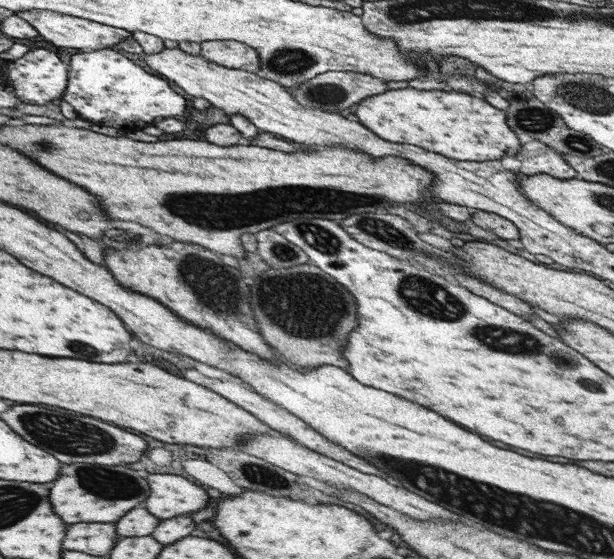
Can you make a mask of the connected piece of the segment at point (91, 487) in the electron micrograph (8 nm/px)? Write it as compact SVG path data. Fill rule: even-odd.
M86 463L65 465L63 475L59 475L59 479L51 487L51 503L55 503L55 511L59 511L59 515L63 515L63 519L67 519L67 523L81 523L81 521L113 523L113 521L117 521L119 517L123 517L127 511L131 511L133 507L137 507L139 503L143 503L149 497L147 481L143 477L139 477L139 473L133 473L133 471L135 469L129 469L129 465L124 464L117 466Z

